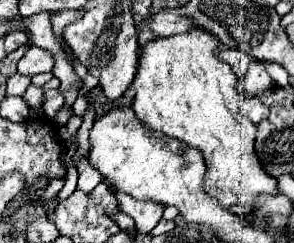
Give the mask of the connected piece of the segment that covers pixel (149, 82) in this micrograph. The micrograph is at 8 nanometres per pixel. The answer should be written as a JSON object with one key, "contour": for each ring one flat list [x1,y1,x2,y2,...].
{"contour":[[190,28,184,34,174,34,166,38,154,38,140,46,140,58,138,58,138,70,136,78,132,82,136,90,136,100,132,104,136,116,150,126,152,130,164,132,172,138,178,138,180,142,198,148,204,154,206,160,206,178,202,184,202,190,216,198,218,204,242,218,252,218,252,202,256,194,278,194,276,180,264,172,260,166,256,152,254,152,254,132,256,126,240,112,242,94,238,92,238,76,234,74,232,66,218,58,218,52,224,46,220,40,208,32,198,28]]}

